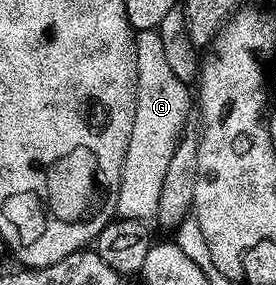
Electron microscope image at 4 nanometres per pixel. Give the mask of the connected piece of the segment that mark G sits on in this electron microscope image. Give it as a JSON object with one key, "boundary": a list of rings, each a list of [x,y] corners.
{"boundary":[[[159,30],[154,31],[138,31],[135,32],[136,37],[136,56],[142,57],[138,61],[138,65],[142,65],[142,87],[136,87],[136,89],[142,89],[142,91],[136,91],[136,93],[142,93],[142,95],[136,95],[136,108],[134,109],[134,129],[130,129],[130,137],[128,138],[128,144],[126,145],[126,157],[124,158],[124,164],[122,165],[122,173],[120,174],[120,184],[118,185],[118,193],[114,196],[114,203],[116,203],[115,214],[122,219],[138,219],[141,221],[148,221],[155,216],[156,210],[158,209],[158,196],[162,190],[162,180],[166,174],[166,168],[170,162],[170,157],[174,154],[176,144],[180,142],[180,136],[184,134],[186,128],[189,126],[188,123],[188,110],[193,110],[194,99],[188,96],[190,91],[189,84],[178,81],[178,77],[174,77],[174,72],[171,71],[169,63],[166,61],[166,49],[162,45],[162,37],[160,36]]]}

